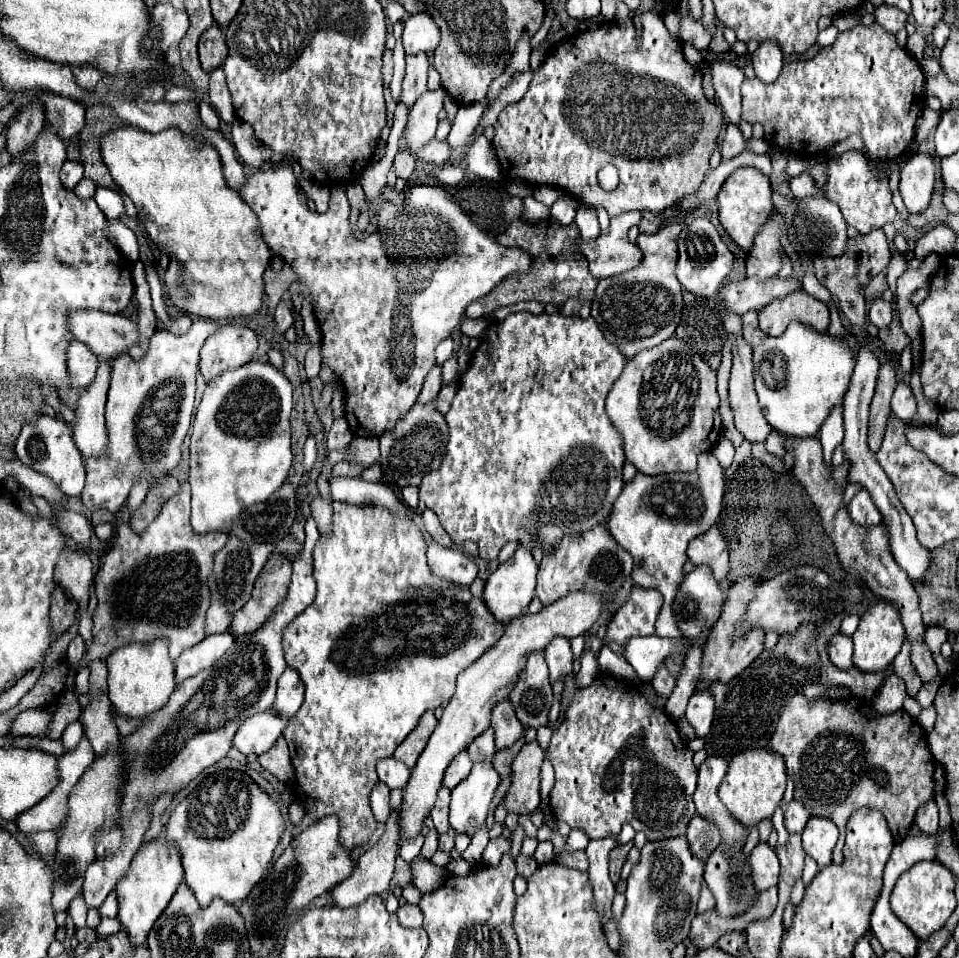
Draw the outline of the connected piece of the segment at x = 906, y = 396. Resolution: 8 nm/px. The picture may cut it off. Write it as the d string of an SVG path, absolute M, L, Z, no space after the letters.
M897 386L895 388L895 394L893 394L893 400L891 400L891 408L893 408L893 414L905 422L911 422L917 414L917 400L911 392L909 386Z

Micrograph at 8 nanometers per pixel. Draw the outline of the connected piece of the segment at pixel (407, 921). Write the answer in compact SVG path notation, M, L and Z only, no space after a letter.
M413 904L399 906L399 910L397 910L397 916L399 916L399 922L401 922L401 926L405 926L405 928L421 928L423 914L421 914L419 906L413 906Z

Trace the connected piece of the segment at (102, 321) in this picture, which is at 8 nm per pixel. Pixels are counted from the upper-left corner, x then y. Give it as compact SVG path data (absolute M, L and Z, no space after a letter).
M77 310L69 316L69 328L75 340L91 346L97 356L115 358L127 352L139 340L137 324L121 314L101 310Z

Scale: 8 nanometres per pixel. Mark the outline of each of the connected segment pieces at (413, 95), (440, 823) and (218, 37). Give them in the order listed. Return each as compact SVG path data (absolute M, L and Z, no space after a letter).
M415 54L415 56L405 56L405 62L407 62L407 68L405 68L403 84L401 84L399 102L411 108L413 102L427 90L429 60L425 54Z
M441 788L437 792L437 800L435 800L435 806L431 810L431 820L433 820L433 824L435 824L435 828L437 828L439 834L449 832L449 828L451 828L449 822L447 822L447 814L449 814L449 794L451 794L449 788Z
M213 24L199 38L199 60L201 60L203 70L211 72L211 70L219 68L223 64L225 56L227 56L225 34L217 24Z

